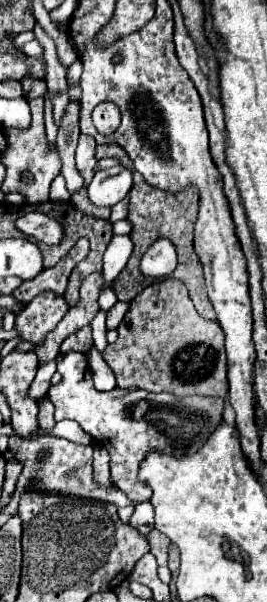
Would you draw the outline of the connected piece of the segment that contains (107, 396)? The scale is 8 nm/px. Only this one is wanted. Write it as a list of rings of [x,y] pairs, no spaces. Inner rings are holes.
[[[69,351],[57,371],[63,375],[61,383],[51,385],[47,391],[49,401],[55,405],[55,421],[73,419],[83,431],[93,435],[93,439],[107,447],[111,453],[111,481],[121,489],[131,501],[149,501],[151,489],[137,481],[139,461],[145,459],[149,449],[161,453],[173,453],[175,457],[195,453],[203,447],[205,439],[221,423],[223,399],[219,397],[185,397],[177,399],[169,393],[149,393],[135,389],[135,395],[127,395],[123,389],[97,391],[93,385],[93,375],[89,369],[87,355]],[[209,425],[209,435],[207,435]]]

